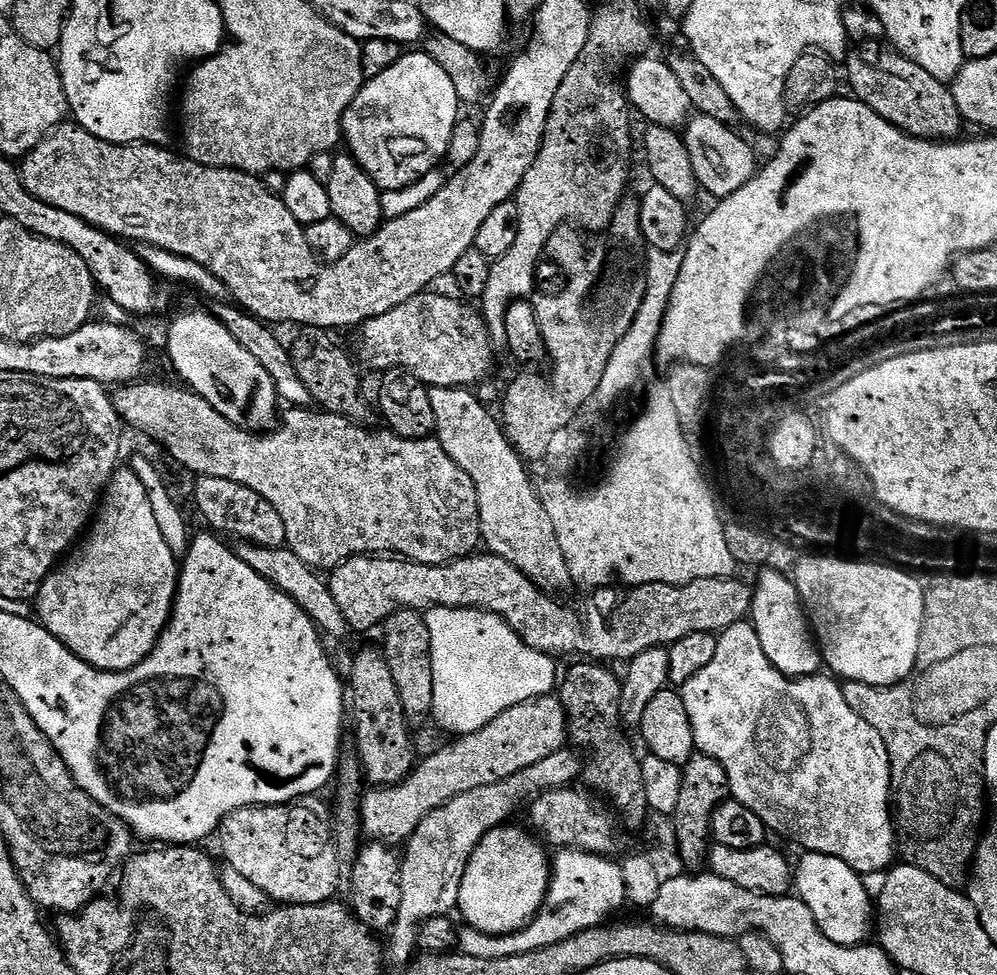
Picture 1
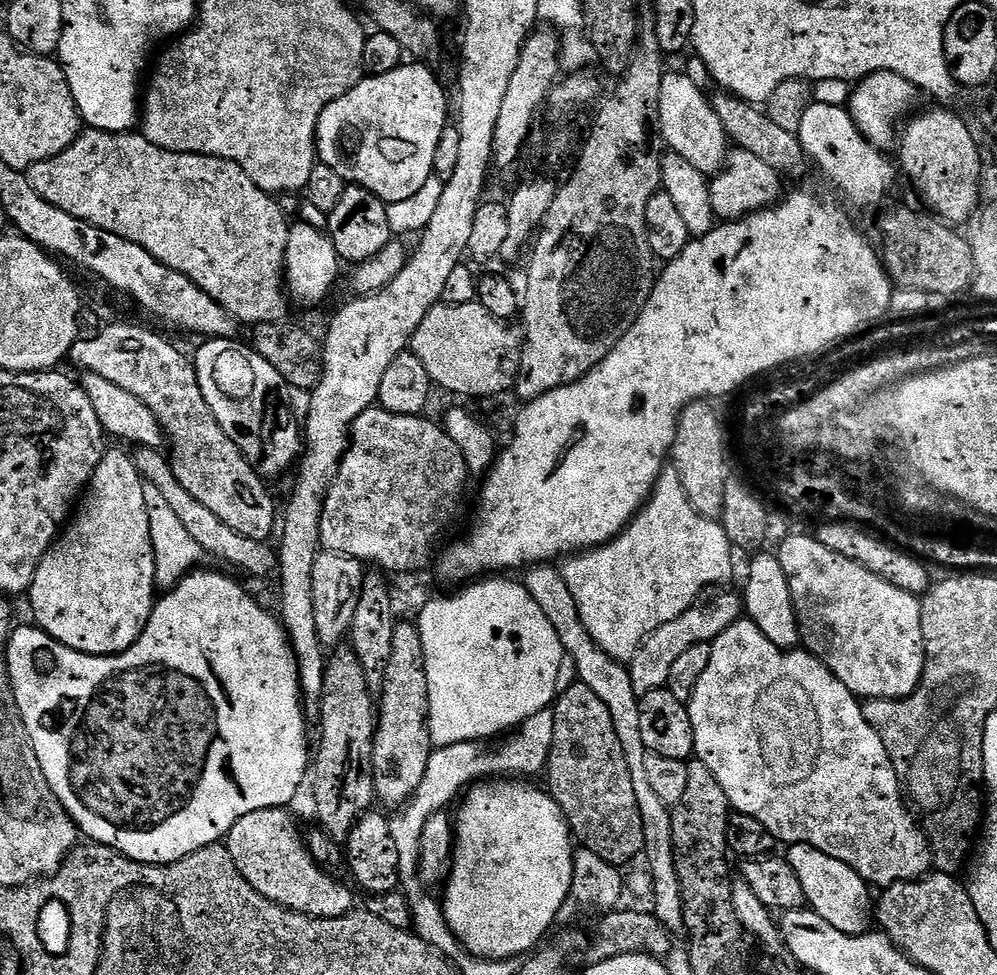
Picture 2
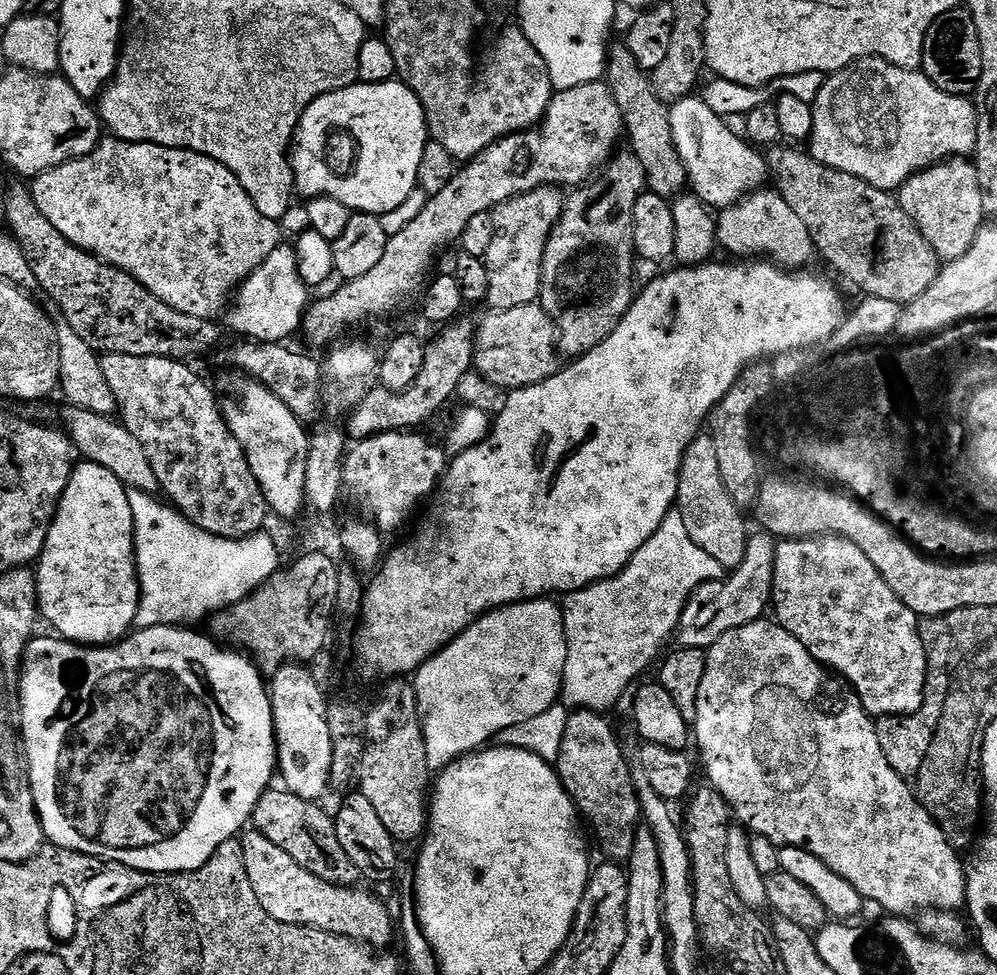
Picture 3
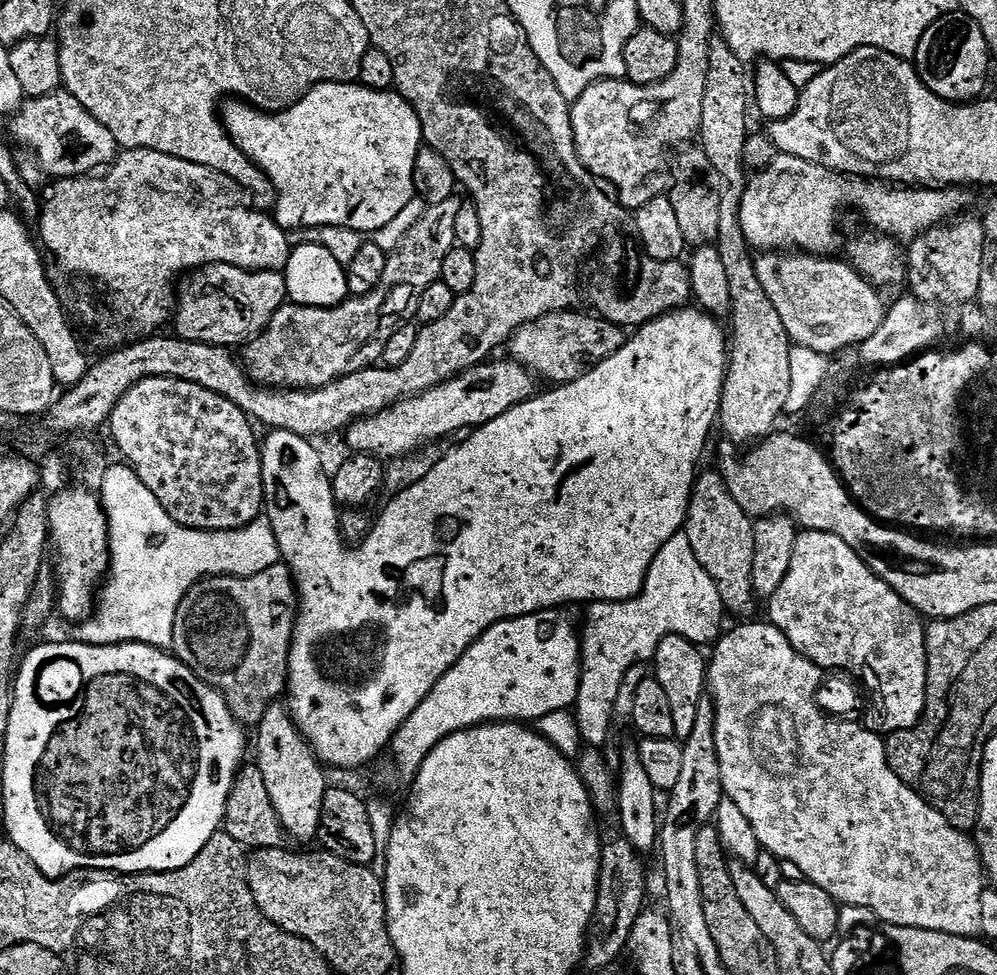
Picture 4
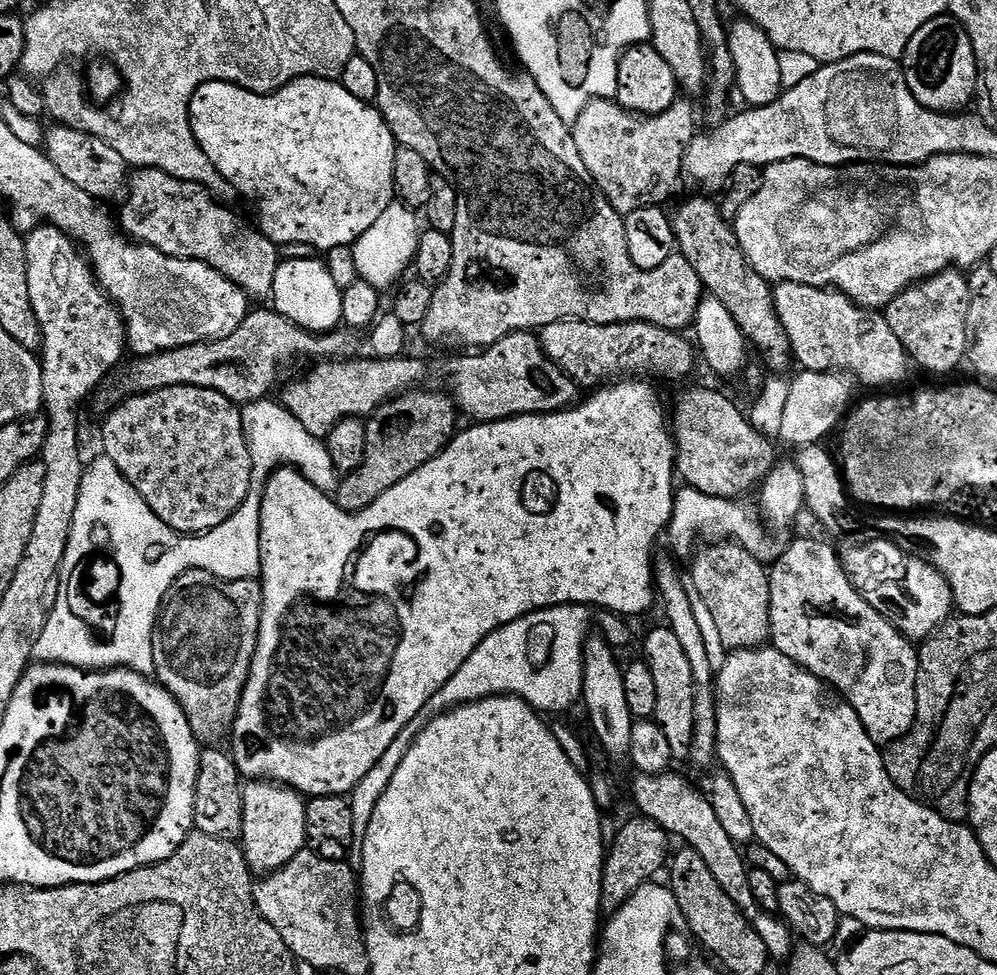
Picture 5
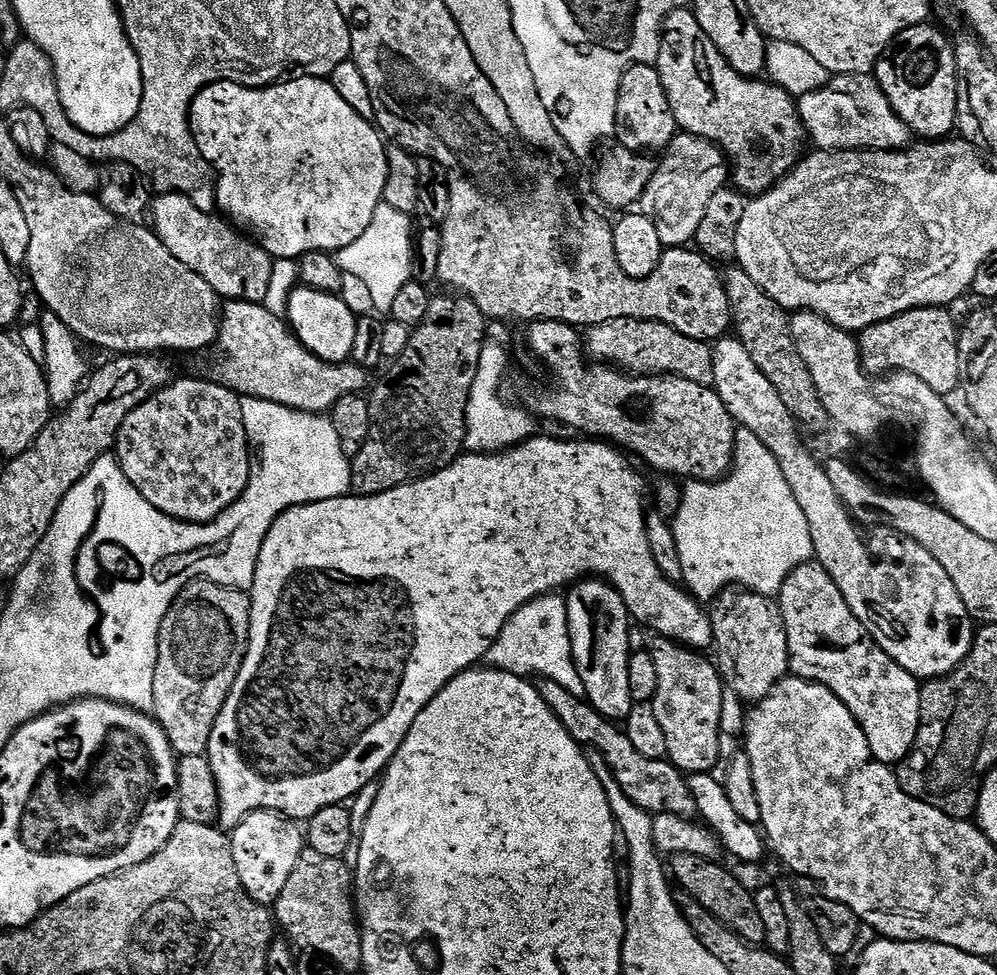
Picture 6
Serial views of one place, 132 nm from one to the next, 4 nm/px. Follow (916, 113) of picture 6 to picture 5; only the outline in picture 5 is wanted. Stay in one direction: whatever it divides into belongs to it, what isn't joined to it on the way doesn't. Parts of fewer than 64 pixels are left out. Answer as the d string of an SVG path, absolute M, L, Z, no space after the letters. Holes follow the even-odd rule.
M947 14L934 18L910 38L902 57L904 77L918 102L932 112L959 113L973 103L978 82L974 46L966 30Z

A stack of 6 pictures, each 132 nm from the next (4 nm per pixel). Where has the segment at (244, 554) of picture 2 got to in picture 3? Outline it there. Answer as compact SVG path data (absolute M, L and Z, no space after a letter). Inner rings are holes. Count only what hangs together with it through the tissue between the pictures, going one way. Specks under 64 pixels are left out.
M71 406L65 409L63 431L84 460L106 466L114 478L118 478L125 488L133 492L144 492L155 497L161 495L160 483L154 475L154 468L150 466L150 458L146 458L146 450L142 450L142 442L138 442L138 438L134 438L134 434L130 434L130 430L126 430L119 419Z

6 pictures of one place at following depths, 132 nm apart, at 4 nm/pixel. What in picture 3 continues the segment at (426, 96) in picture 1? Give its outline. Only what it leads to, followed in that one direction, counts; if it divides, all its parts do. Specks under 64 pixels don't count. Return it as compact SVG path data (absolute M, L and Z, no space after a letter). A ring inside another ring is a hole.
M393 78L381 84L357 82L349 88L322 94L310 102L296 127L290 149L295 191L299 195L301 192L304 198L338 198L338 202L351 208L353 213L382 217L397 209L418 187L418 166L422 166L422 150L426 150L429 139L423 104L416 97L416 91L399 79Z

